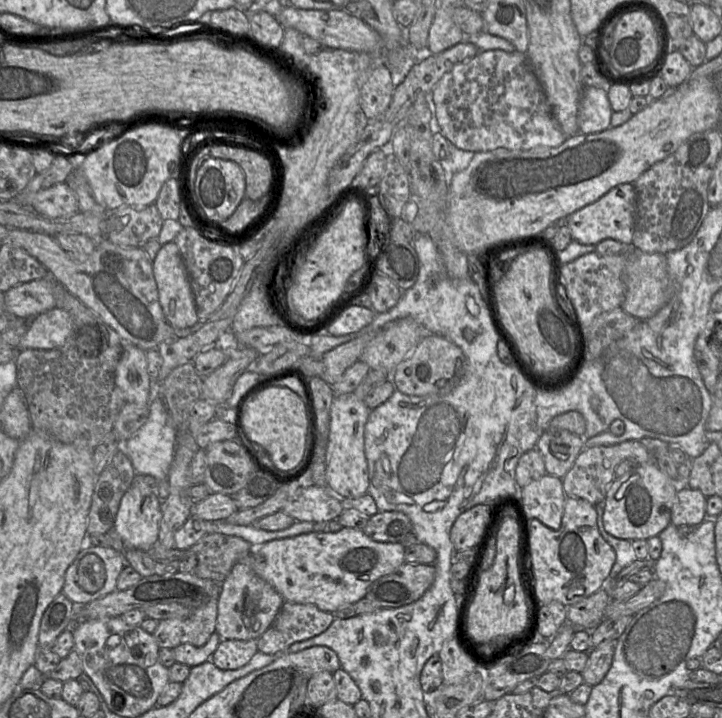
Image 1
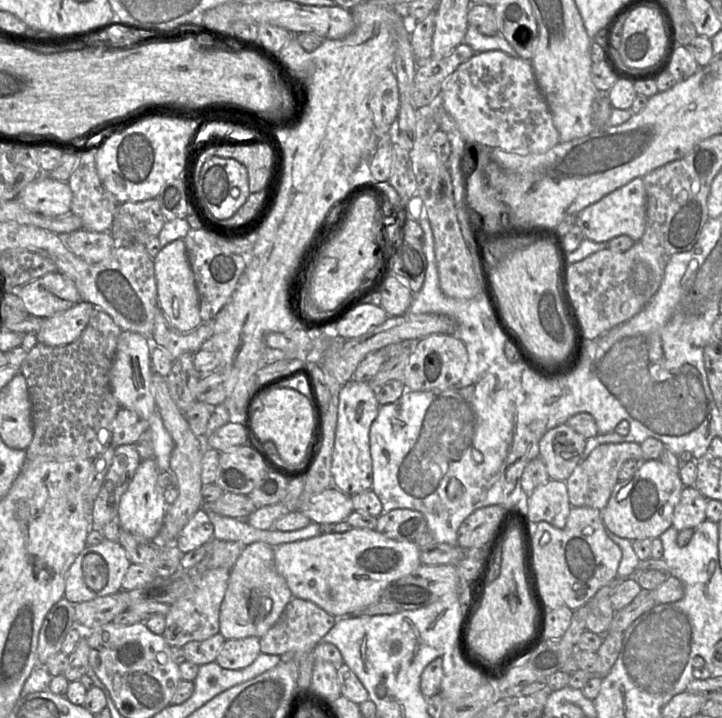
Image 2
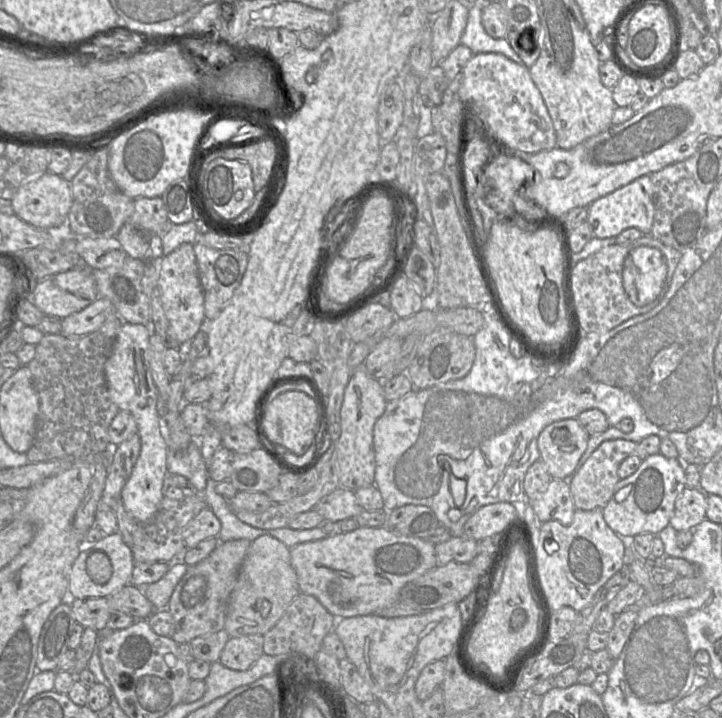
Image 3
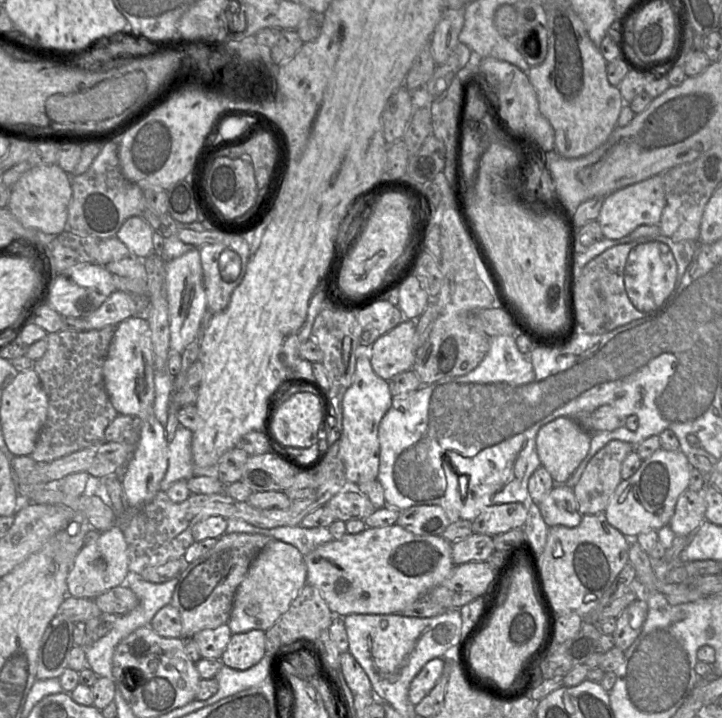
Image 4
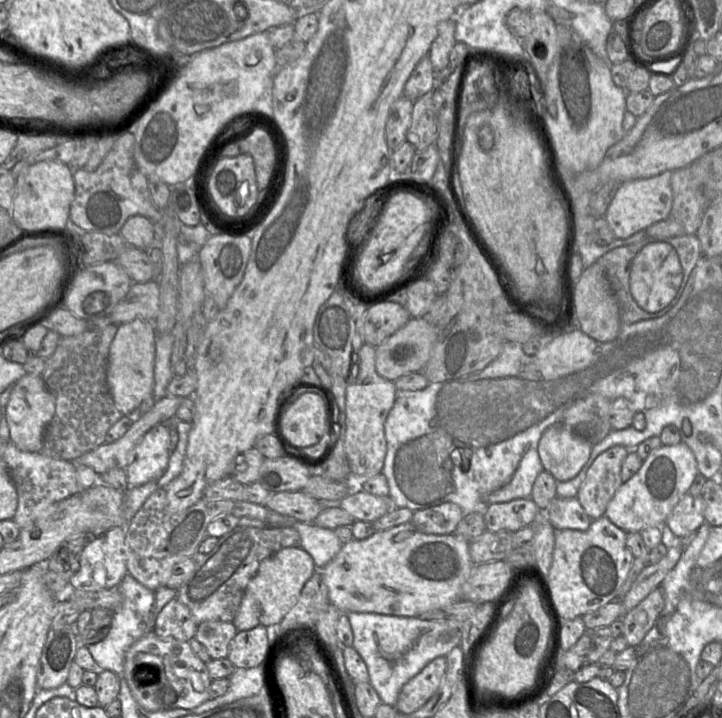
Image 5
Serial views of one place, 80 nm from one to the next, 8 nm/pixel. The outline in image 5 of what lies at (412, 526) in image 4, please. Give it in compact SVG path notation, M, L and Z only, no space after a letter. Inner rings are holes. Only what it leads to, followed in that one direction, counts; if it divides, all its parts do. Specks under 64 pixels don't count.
M445 502L413 511L411 523L419 532L429 535L453 534L465 512L455 503Z

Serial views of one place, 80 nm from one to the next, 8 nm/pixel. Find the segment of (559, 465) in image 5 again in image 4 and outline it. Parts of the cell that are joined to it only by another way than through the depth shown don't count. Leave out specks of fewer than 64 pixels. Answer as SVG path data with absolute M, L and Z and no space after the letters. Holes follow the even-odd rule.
M569 417L547 423L537 433L536 451L556 484L564 484L590 449L591 433Z

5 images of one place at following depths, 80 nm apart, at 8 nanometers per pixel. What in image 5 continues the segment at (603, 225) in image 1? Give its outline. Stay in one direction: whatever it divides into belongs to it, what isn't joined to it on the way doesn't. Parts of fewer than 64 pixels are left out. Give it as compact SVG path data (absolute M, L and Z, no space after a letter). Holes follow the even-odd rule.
M665 171L650 178L635 179L620 184L604 215L615 239L626 239L670 216L673 204L672 172Z

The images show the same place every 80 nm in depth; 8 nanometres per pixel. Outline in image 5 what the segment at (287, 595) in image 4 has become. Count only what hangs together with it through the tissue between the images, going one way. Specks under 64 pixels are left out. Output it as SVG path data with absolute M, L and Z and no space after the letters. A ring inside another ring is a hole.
M287 547L264 559L249 581L239 610L232 621L238 631L250 630L258 625L265 627L281 622L297 603L305 583L316 571L315 563L301 547Z

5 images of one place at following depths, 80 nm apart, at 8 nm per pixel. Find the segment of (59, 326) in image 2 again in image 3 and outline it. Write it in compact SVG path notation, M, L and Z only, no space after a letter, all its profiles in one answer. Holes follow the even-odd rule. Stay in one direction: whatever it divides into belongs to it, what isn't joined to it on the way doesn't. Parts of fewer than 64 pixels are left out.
M98 297L83 310L61 319L61 332L67 337L81 337L98 330L106 319L115 312L112 302Z

